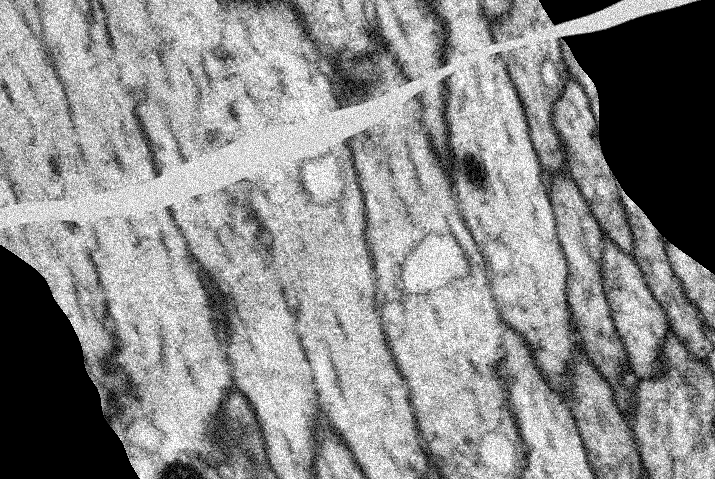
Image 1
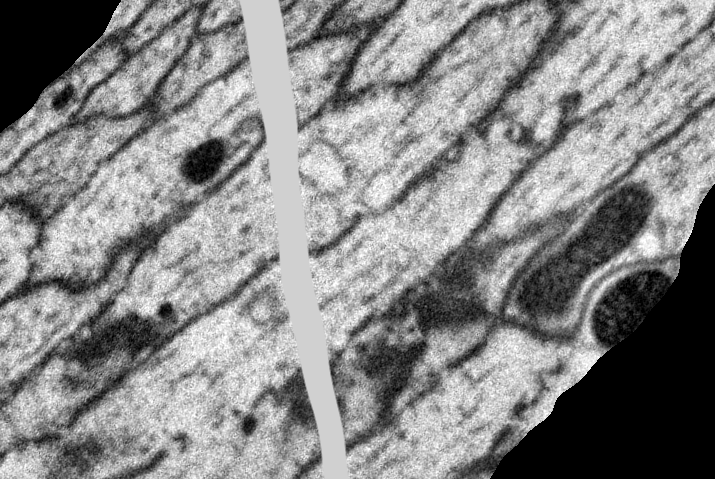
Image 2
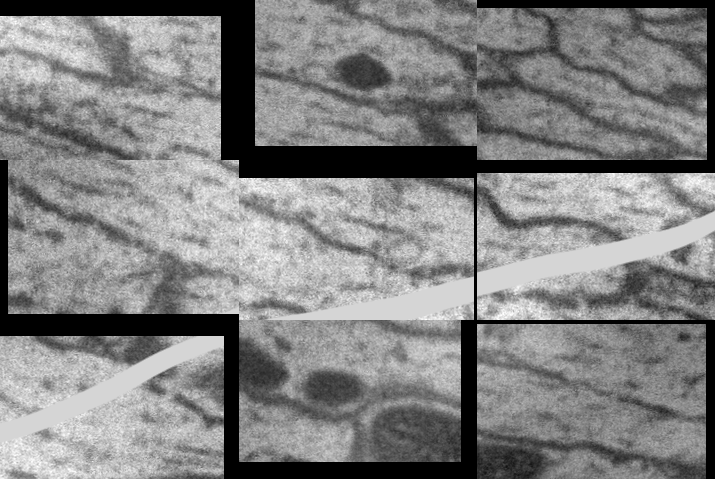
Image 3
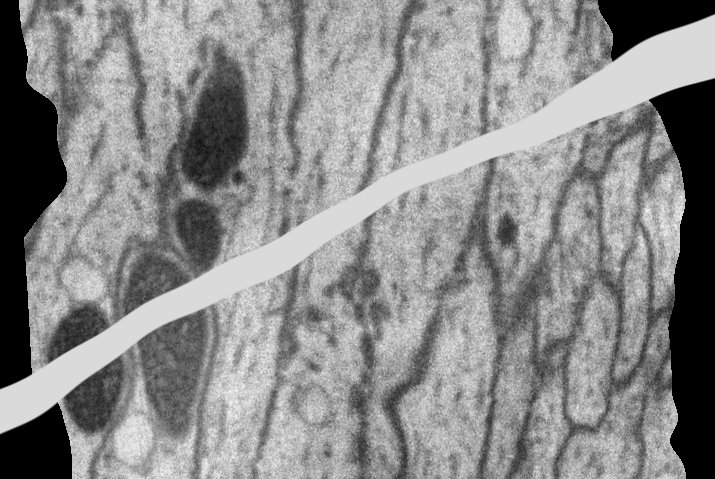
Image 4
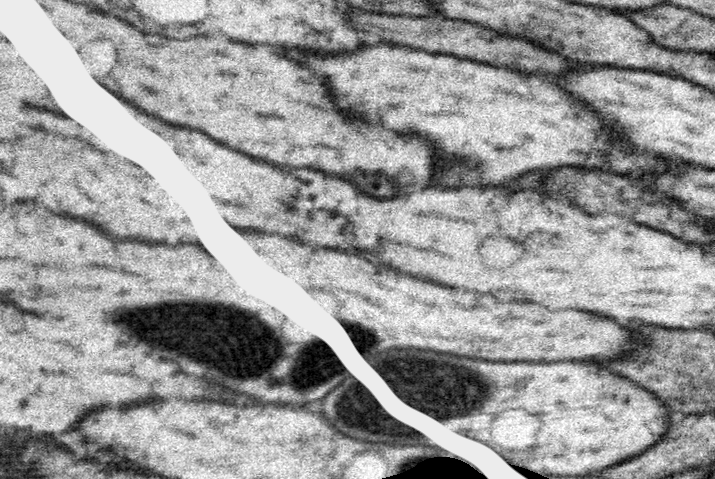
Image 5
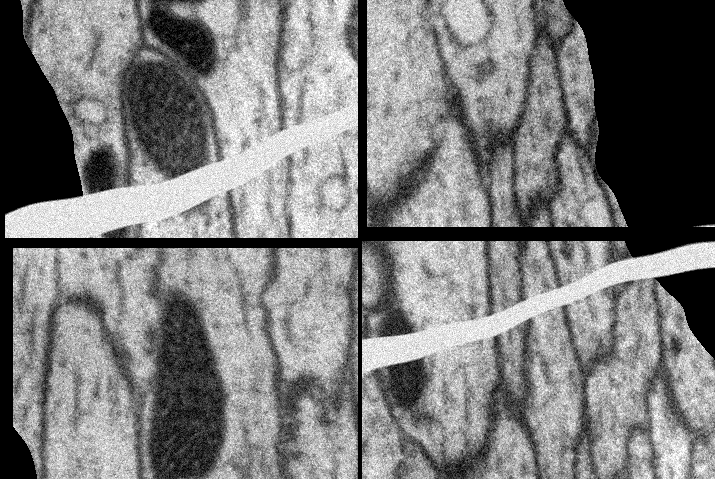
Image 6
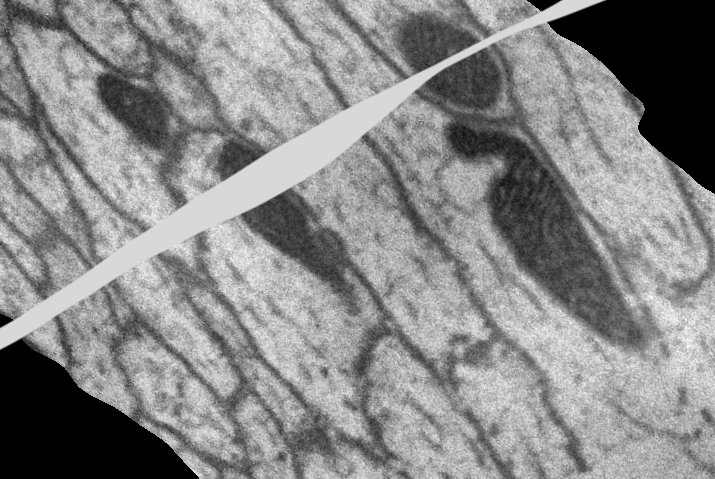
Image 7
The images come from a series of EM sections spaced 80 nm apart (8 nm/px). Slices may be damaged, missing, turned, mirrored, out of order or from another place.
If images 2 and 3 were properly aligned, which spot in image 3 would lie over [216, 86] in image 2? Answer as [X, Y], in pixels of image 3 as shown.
[433, 38]

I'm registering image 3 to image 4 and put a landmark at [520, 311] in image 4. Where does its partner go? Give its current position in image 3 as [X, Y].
[435, 65]

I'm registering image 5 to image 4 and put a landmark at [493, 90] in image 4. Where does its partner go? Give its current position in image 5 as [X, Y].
[231, 31]

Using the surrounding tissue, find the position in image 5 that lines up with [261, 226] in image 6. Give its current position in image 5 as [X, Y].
[509, 331]

